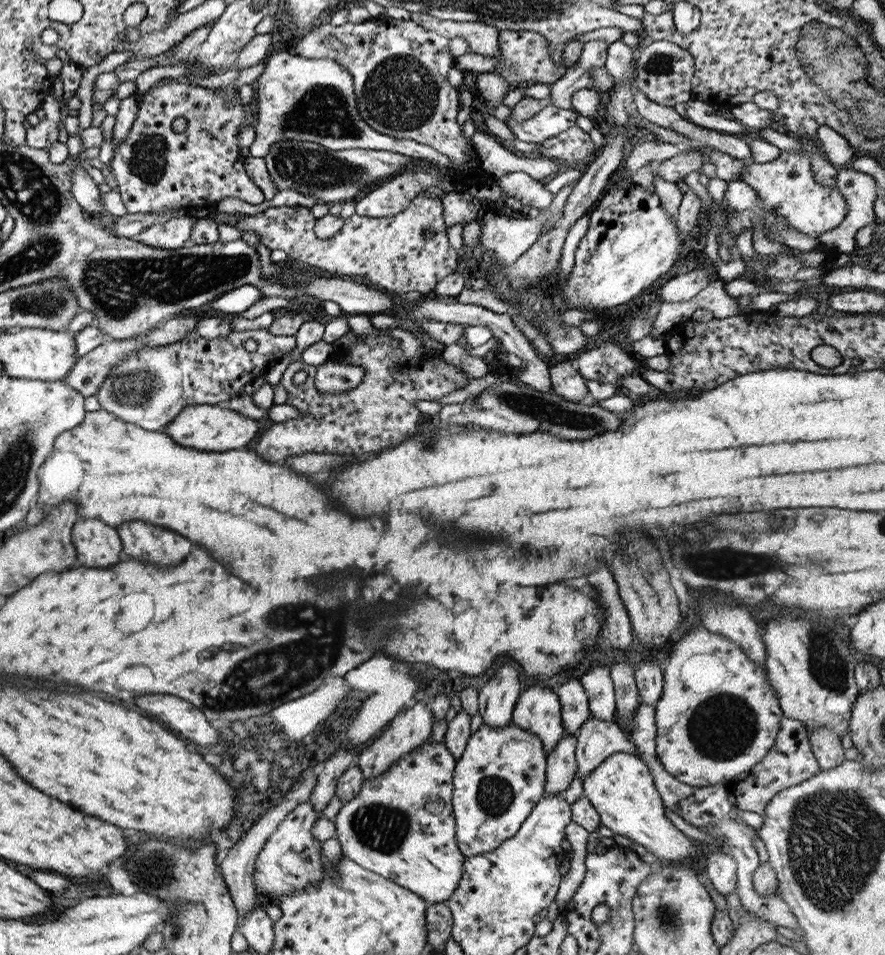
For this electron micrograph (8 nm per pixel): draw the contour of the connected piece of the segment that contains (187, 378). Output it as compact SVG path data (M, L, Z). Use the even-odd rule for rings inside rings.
M265 328L240 332L232 330L223 338L211 340L203 338L195 330L173 344L155 346L155 348L141 348L141 350L131 353L123 359L123 362L117 363L108 372L94 395L99 401L100 409L123 422L140 426L145 430L159 431L190 404L224 405L230 398L242 392L241 387L246 382L263 376L271 362L286 357L293 348L295 348L294 335L273 335L269 334L268 329ZM249 338L255 340L257 344L254 352L247 352L243 349L243 342Z

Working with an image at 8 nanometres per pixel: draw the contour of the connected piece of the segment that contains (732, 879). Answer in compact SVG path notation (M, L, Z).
M710 847L706 856L706 874L713 888L724 896L729 892L734 892L736 883L736 860L730 853L720 853L715 848Z

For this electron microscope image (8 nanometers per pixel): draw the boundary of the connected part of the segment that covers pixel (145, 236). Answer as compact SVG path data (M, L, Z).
M171 217L164 223L151 225L131 239L142 242L147 246L160 249L174 249L185 246L191 227L196 221L195 217Z

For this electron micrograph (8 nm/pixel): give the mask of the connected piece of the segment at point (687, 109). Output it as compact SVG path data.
M693 98L683 103L685 118L693 124L705 129L719 131L734 135L743 131L742 124L733 118L717 115L715 110L700 101Z

